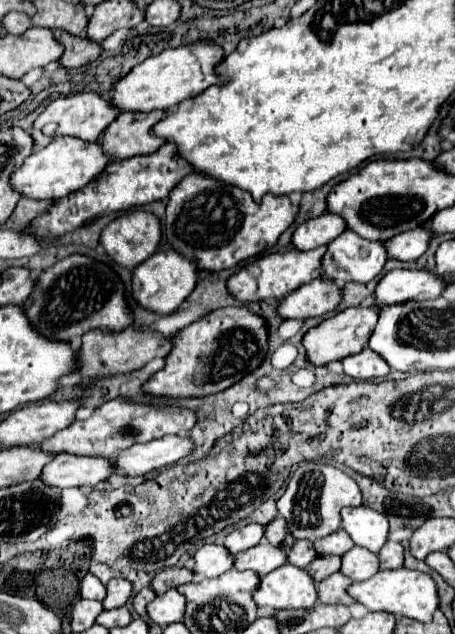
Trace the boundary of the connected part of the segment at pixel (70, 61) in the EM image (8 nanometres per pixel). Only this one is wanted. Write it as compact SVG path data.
M53 30L53 36L65 48L63 56L59 58L59 64L63 68L81 68L101 54L101 46L95 42L87 42L87 38L73 38L71 34L65 34L65 30Z

